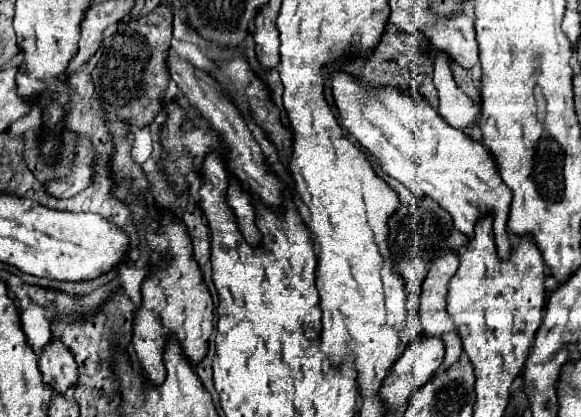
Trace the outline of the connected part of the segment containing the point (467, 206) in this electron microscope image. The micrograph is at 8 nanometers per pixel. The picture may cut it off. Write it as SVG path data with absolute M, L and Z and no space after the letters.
M335 73L333 99L339 109L341 125L379 161L383 173L397 179L407 189L419 189L423 195L437 201L453 217L455 227L463 235L471 239L475 223L483 215L491 213L497 255L501 259L509 259L511 241L505 231L505 223L511 207L511 191L499 177L493 157L481 143L473 141L463 131L453 129L421 96L415 99L395 87L371 89L359 85L347 73Z

